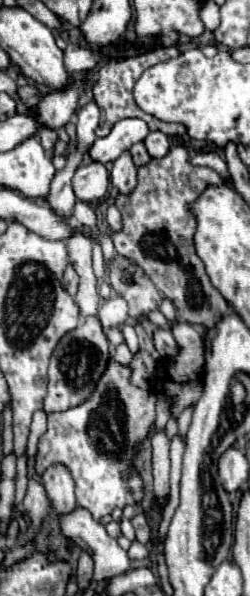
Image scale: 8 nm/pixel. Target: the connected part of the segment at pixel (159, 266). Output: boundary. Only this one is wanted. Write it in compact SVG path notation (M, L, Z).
M174 147L166 157L152 159L148 165L138 169L138 185L130 195L116 197L116 207L122 213L122 231L112 233L116 253L138 263L138 267L158 287L158 291L164 293L164 297L168 297L174 303L174 307L178 309L178 317L186 323L202 325L206 329L212 329L218 321L222 321L230 313L230 307L228 307L226 299L218 293L218 289L210 283L210 279L204 271L204 263L200 261L200 257L194 251L192 235L196 229L196 221L186 211L186 205L192 203L208 185L222 185L222 183L224 183L224 179L214 169L190 165L188 151L184 147Z

